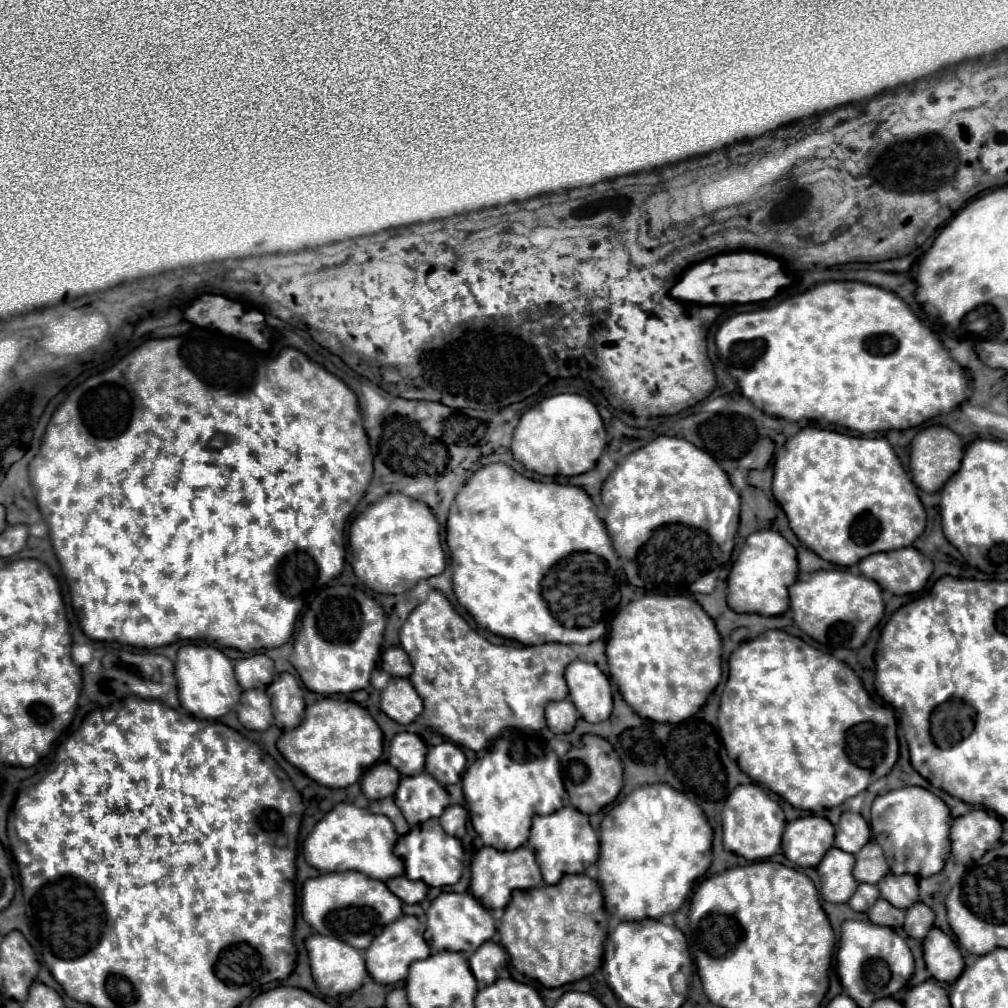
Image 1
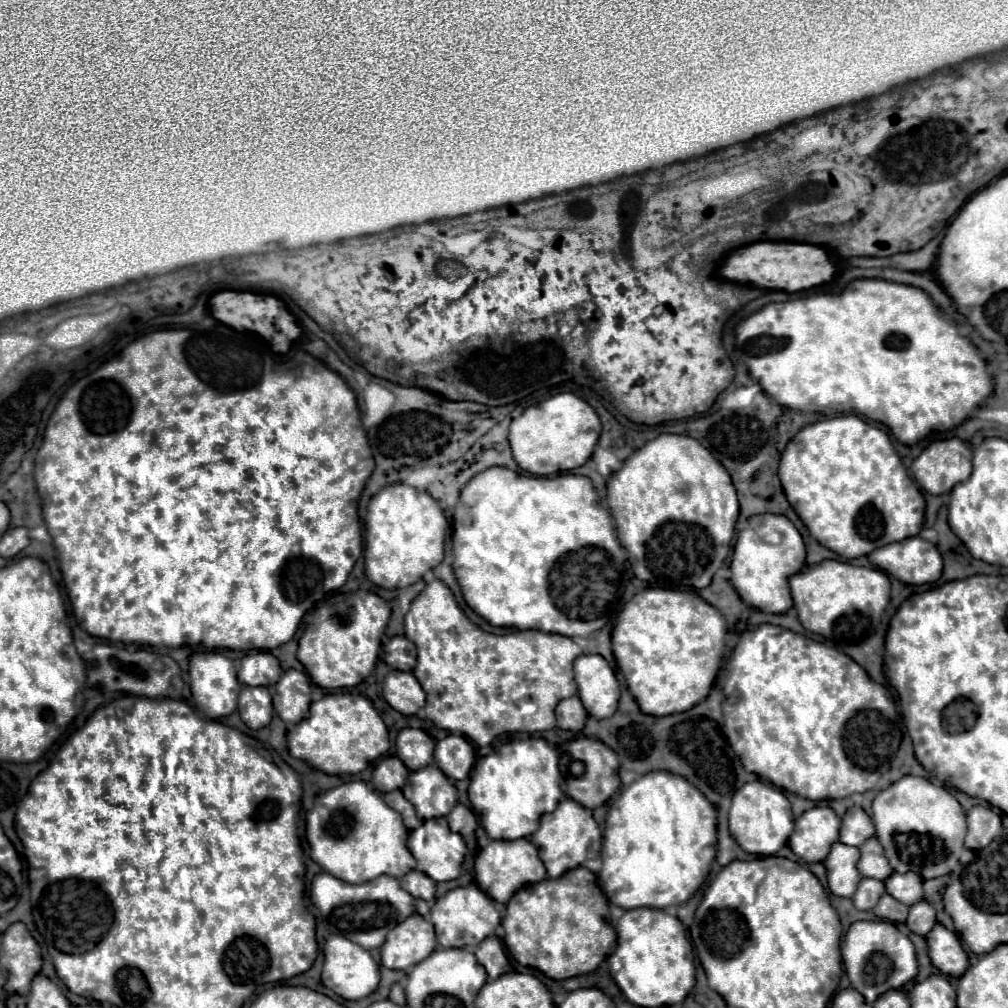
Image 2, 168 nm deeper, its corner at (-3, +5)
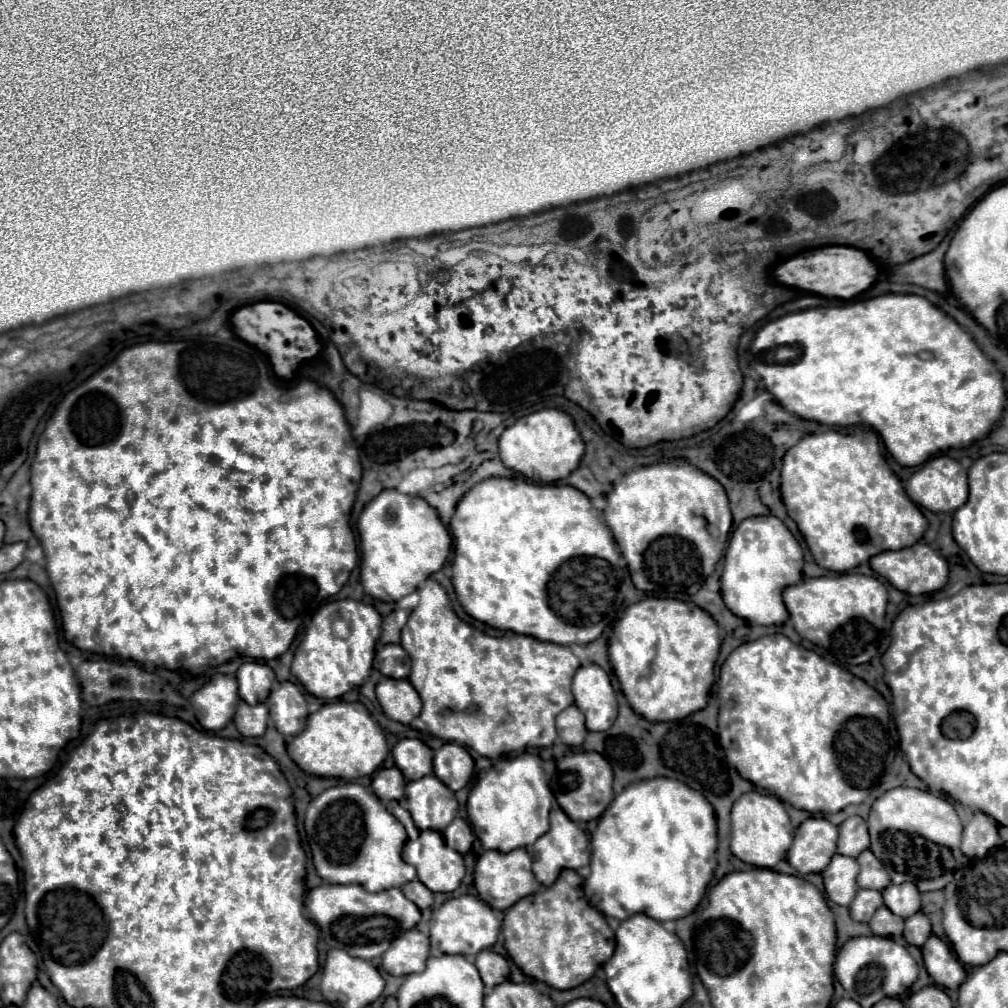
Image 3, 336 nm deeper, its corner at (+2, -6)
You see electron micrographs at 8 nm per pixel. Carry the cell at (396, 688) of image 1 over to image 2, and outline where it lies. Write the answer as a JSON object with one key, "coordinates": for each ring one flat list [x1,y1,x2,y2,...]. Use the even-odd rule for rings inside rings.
{"coordinates":[[391,671,383,681,385,701,403,715,415,715,425,705,425,693,413,673]]}

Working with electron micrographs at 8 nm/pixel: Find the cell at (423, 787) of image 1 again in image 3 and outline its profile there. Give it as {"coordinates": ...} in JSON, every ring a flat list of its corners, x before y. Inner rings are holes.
{"coordinates":[[434,774,406,784,406,808,420,830,442,832,456,816,456,796]]}

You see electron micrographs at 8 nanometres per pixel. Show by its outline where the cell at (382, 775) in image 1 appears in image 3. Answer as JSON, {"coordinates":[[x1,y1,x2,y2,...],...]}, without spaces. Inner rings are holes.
{"coordinates":[[380,768,372,780,372,790,382,802,402,800,404,786,406,778,402,776,402,772,398,772,398,768]]}

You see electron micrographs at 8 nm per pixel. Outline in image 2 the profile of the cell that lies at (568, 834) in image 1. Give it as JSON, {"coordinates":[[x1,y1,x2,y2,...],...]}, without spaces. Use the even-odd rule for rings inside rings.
{"coordinates":[[561,799,553,813,541,817,539,829,529,837,529,841,539,849,539,857,551,879,561,877,565,871,571,871,583,865,587,859,595,859,601,853,601,829,595,823,589,809,579,805,573,799]]}

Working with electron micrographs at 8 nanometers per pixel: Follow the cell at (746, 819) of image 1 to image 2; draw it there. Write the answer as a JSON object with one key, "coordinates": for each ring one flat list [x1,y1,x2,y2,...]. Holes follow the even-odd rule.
{"coordinates":[[761,781,745,783,735,791,733,805,729,809,729,831,733,839,753,855,775,855,789,839,793,831,791,803,781,789,765,785]]}

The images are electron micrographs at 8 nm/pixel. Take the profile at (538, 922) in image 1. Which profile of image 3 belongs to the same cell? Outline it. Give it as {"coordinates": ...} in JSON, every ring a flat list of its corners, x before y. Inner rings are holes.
{"coordinates":[[562,870,560,878,550,888,526,896,506,910,502,932,510,958,526,976,532,976,556,990,570,990,592,978,596,968,612,956,614,946,602,934,602,928,606,928,606,920,586,902,582,892,582,878,574,870],[586,916,596,916,596,922]]}

